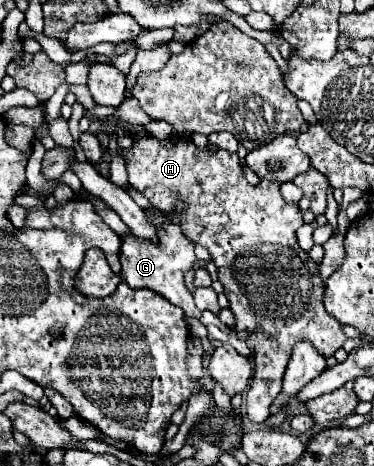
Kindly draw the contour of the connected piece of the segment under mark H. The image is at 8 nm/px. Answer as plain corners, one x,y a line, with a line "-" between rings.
143,136
135,142
131,150
125,150
129,182
137,188
153,206
163,212
173,212
175,200
185,200
187,210
181,216
181,230
195,244
203,244
211,260
217,266
219,282
225,288
225,296
235,314
235,330
241,340
245,340
253,348
253,364
255,374
251,380
251,388
245,394
247,418
251,422
263,422
269,416
269,406
273,398
281,390
281,380
291,358
291,350
297,342
311,342
315,350
329,358
343,346
347,336
343,334
343,324
337,324
333,316
325,312
323,292
325,284
319,274
319,264
297,244
297,228
303,226
303,212
297,202
287,202
275,180
261,180
257,186
251,186
239,166
239,158
235,152
217,148
217,150
197,150
195,144
187,138
171,136
167,140
157,140
151,136

